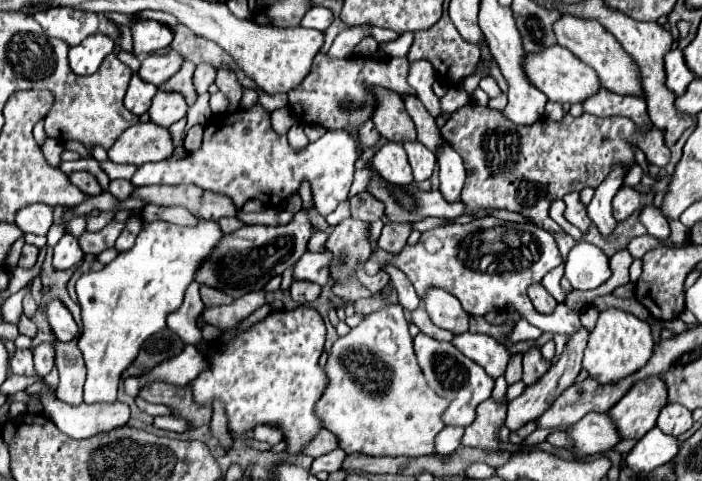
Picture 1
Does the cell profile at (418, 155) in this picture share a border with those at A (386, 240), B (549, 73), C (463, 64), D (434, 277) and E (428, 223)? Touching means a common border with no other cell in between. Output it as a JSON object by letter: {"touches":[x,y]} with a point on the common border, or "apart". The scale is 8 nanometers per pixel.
{"A":"apart","B":"apart","C":"apart","D":"apart","E":"apart"}

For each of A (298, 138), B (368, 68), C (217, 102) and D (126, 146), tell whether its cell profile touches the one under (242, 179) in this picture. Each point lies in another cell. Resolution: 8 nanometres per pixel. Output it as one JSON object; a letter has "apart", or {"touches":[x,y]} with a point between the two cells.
{"A":{"touches":[292,146]},"B":{"touches":[346,132]},"C":{"touches":[221,112]},"D":{"touches":[155,161]}}

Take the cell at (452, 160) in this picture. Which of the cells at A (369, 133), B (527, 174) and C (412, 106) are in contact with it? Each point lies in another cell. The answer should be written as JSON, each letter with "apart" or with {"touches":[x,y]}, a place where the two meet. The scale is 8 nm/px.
{"A":"apart","B":{"touches":[462,162]},"C":{"touches":[438,147]}}

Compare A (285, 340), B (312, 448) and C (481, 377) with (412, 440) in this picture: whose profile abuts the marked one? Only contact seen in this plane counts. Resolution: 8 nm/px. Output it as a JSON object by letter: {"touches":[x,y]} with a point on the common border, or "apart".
{"A":{"touches":[320,397]},"B":{"touches":[332,434]},"C":{"touches":[430,385]}}

